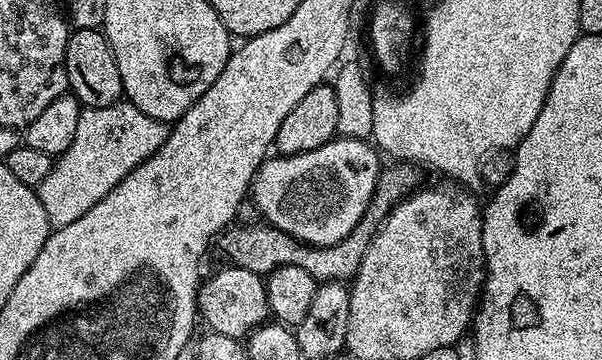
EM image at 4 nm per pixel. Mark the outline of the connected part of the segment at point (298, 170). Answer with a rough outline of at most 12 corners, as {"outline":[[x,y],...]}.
{"outline":[[342,135],[271,155],[249,201],[303,244],[345,239],[381,172]]}

